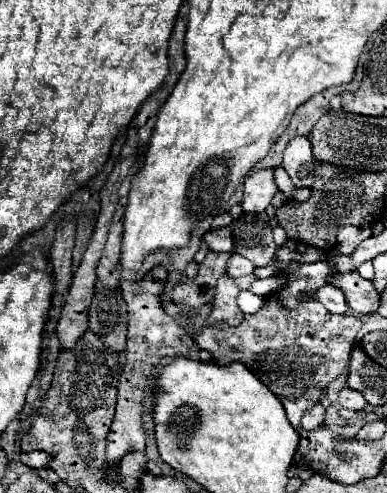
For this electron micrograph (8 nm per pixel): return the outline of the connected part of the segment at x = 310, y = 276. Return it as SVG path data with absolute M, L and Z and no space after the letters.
M290 262L274 276L284 276L284 284L264 298L264 306L256 314L246 314L238 328L226 324L200 328L194 340L202 350L212 354L212 362L218 366L242 362L250 368L252 374L278 396L290 424L298 430L304 412L320 402L330 382L346 368L362 320L356 316L330 314L320 302L304 300L326 284L330 276L326 262Z

